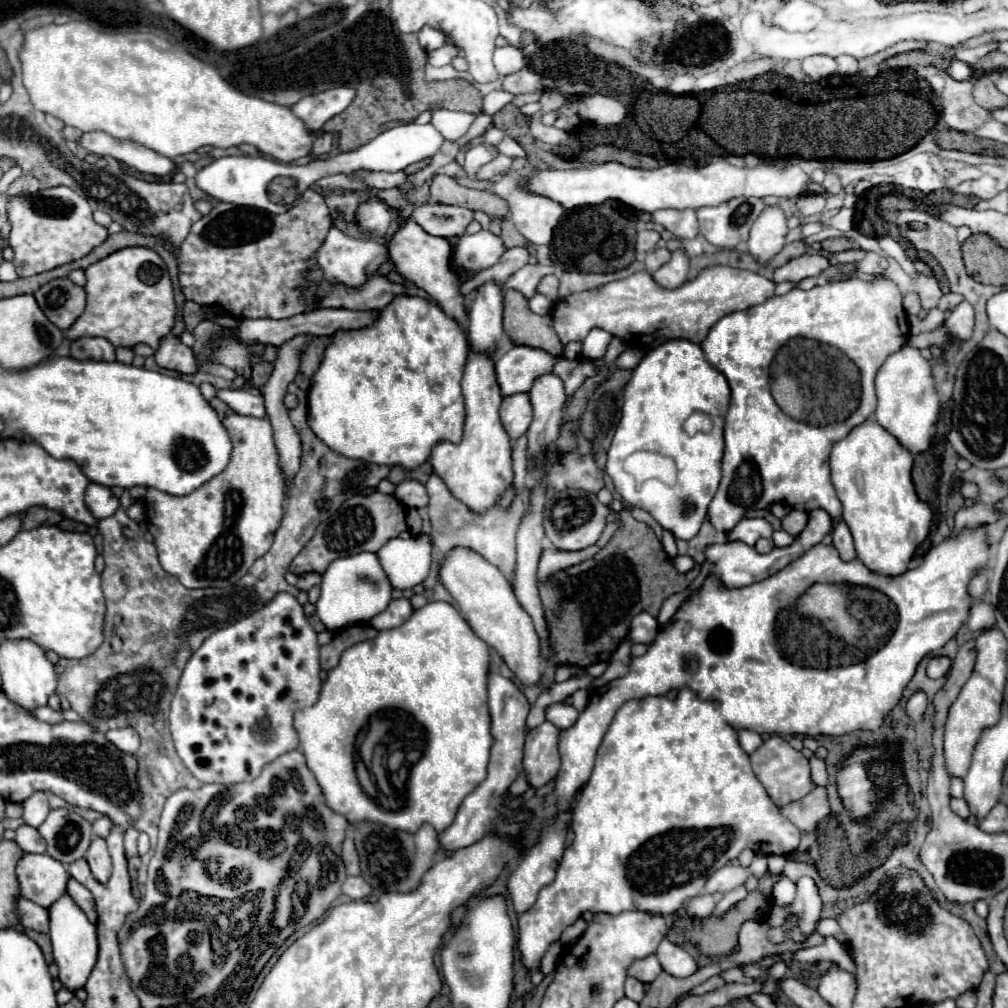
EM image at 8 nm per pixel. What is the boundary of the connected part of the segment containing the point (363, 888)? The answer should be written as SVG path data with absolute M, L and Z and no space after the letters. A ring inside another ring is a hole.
M348 876L348 880L342 886L342 892L346 896L350 896L352 900L362 900L362 898L366 898L366 896L372 894L372 886L362 876L358 876L358 878Z

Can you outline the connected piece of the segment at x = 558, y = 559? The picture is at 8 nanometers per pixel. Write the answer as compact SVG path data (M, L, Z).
M588 546L588 548L578 550L578 552L566 552L566 550L558 550L558 548L544 548L542 556L540 556L540 562L538 562L538 582L546 584L552 574L592 558L598 550L600 550L598 546Z

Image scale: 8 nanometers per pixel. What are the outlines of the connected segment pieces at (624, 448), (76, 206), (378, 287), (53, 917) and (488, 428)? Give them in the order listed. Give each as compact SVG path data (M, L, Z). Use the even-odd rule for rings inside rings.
M668 340L650 350L634 370L632 380L624 390L622 418L608 450L610 462L606 462L606 472L626 504L652 514L652 518L676 538L690 540L698 534L706 518L708 504L718 490L720 460L724 450L722 426L728 402L730 388L726 378L706 362L702 348L690 340ZM694 410L700 410L712 418L712 432L700 432L690 438L682 430L682 422ZM634 452L654 452L672 460L674 482L654 478L654 482L644 480L640 484L624 470L624 460Z
M56 186L38 194L10 198L8 218L12 222L8 244L14 250L16 272L22 278L74 262L108 238L108 230L94 222L88 200L78 196L68 186Z
M374 274L362 288L350 290L346 286L336 286L328 298L324 298L320 308L348 308L348 310L384 310L396 296L406 294L402 284L392 284L384 276Z
M66 894L58 902L54 902L54 906L50 906L48 912L50 912L50 938L52 938L52 948L54 948L54 962L58 964L58 970L60 970L58 978L66 990L76 992L84 988L94 968L94 962L98 958L96 926L88 922L84 912Z
M470 352L464 380L462 380L462 394L466 402L466 424L464 424L464 438L460 444L440 442L434 446L430 464L434 472L444 480L448 490L454 498L464 502L474 514L484 514L490 510L504 492L512 486L514 472L512 472L512 446L506 430L502 430L498 408L502 402L502 394L498 390L498 382L494 378L494 362L486 354Z

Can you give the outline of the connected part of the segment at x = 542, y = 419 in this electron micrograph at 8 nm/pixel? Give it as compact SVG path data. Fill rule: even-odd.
M548 372L534 380L528 396L534 408L534 420L526 432L528 454L530 458L540 458L542 450L554 442L554 438L558 438L566 394L562 380Z

